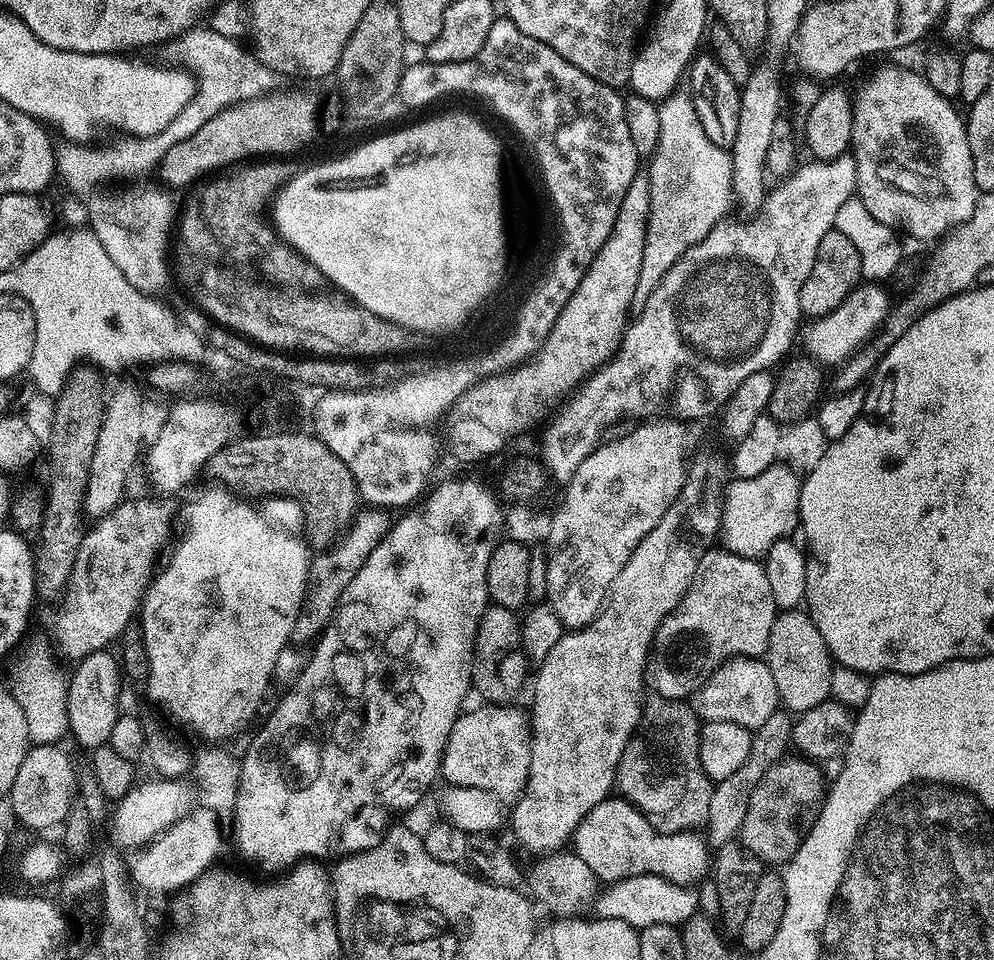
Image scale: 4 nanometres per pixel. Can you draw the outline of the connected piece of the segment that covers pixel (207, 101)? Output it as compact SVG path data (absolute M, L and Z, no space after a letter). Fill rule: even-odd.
M197 26L173 37L164 45L164 57L169 63L191 72L197 79L197 97L189 105L200 110L200 118L209 120L221 108L238 102L236 92L236 50L243 46L237 39L218 34L209 26ZM234 84L234 96L232 96Z

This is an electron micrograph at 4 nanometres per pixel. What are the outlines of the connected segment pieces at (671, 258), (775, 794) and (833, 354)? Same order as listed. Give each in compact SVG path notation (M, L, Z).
M676 90L671 95L659 101L656 120L660 123L660 137L656 140L656 156L660 160L650 166L652 181L652 211L649 214L648 230L645 234L645 250L642 254L641 273L638 274L637 290L632 303L637 309L646 306L648 295L655 290L664 275L693 248L711 230L713 222L719 221L725 215L720 204L711 204L712 192L720 192L732 183L732 161L727 148L714 146L702 130L702 122L698 122L698 114L694 110L692 93L687 90Z
M793 757L780 760L763 776L752 792L738 833L743 847L768 866L780 866L791 860L812 828L826 795L826 778L821 767L806 758Z
M861 282L833 312L809 319L802 328L803 351L821 366L843 366L883 329L894 307L894 300L888 297L884 287L880 282Z

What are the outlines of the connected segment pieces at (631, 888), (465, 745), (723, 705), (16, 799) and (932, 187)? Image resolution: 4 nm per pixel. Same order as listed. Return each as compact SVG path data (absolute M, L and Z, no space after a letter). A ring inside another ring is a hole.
M642 874L625 880L614 880L608 888L599 893L594 901L597 917L620 919L639 930L655 924L674 924L682 926L690 917L697 915L697 893L683 884L675 884L661 876Z
M485 703L484 708L476 708L473 712L469 710L461 711L460 716L454 722L454 726L450 730L450 738L446 742L446 750L444 751L444 762L442 765L443 779L448 779L449 785L458 788L477 788L478 790L490 790L490 794L500 797L501 801L512 802L519 797L520 793L524 791L526 782L528 781L528 750L530 747L530 720L527 715L524 716L516 709L516 706L505 706L503 704Z
M733 658L720 665L690 697L691 711L701 721L734 722L755 730L781 707L778 688L767 663L760 658Z
M37 744L29 747L26 758L22 758L22 766L18 770L18 778L14 778L14 786L10 793L12 812L28 828L52 828L63 825L67 812L72 808L74 797L78 792L78 774L72 770L72 764L56 744Z
M892 64L878 69L876 77L873 80L866 81L861 86L860 93L855 93L854 96L854 111L851 115L851 147L854 149L856 157L856 191L858 198L866 206L866 210L870 210L870 214L874 214L874 218L878 218L878 222L899 229L901 233L909 232L916 240L939 241L947 236L952 229L958 227L959 224L966 223L970 218L970 214L974 214L974 206L978 199L978 189L974 176L974 158L970 154L970 142L968 141L965 117L956 113L954 105L956 104L951 99L944 97L932 87L924 74L911 72L908 68L895 68Z

